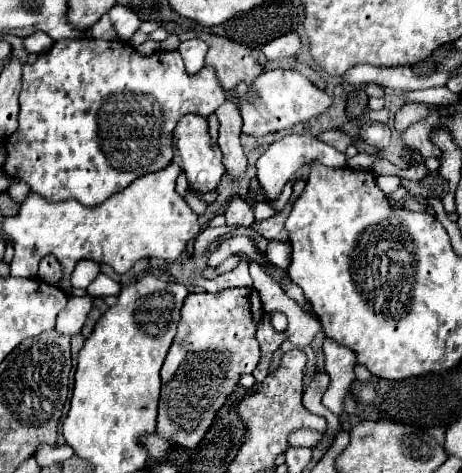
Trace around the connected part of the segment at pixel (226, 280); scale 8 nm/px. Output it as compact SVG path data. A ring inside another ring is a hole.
M241 261L241 265L229 273L223 273L215 279L205 279L201 276L196 276L192 281L204 288L209 293L217 293L221 289L231 289L231 287L253 287L249 269L247 269L247 261Z

